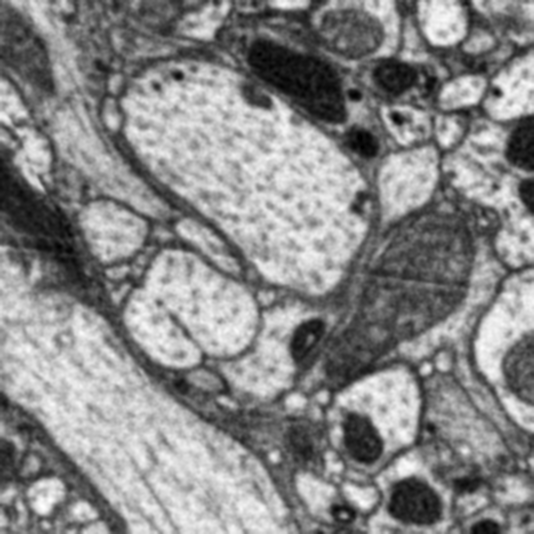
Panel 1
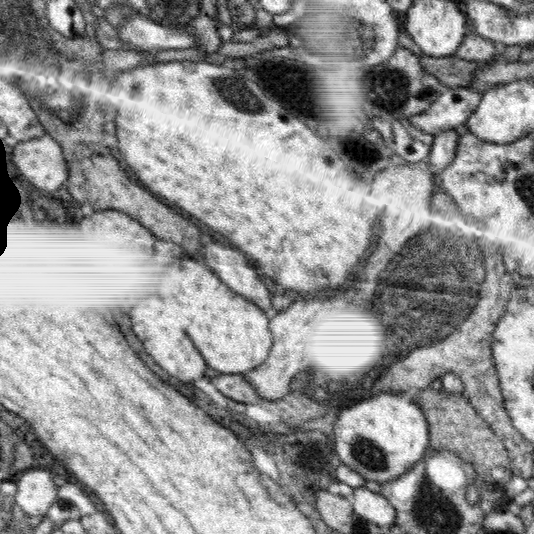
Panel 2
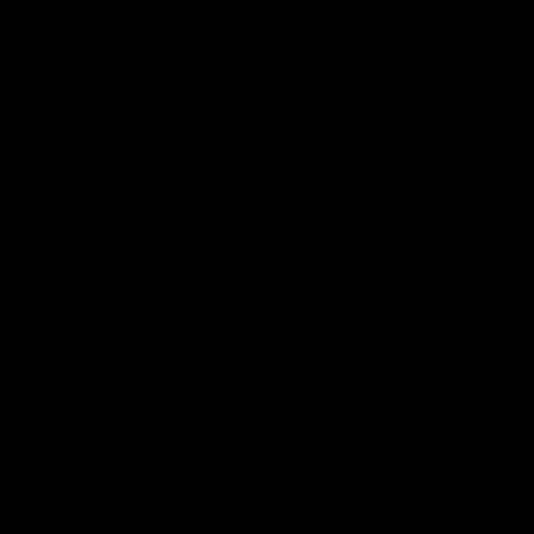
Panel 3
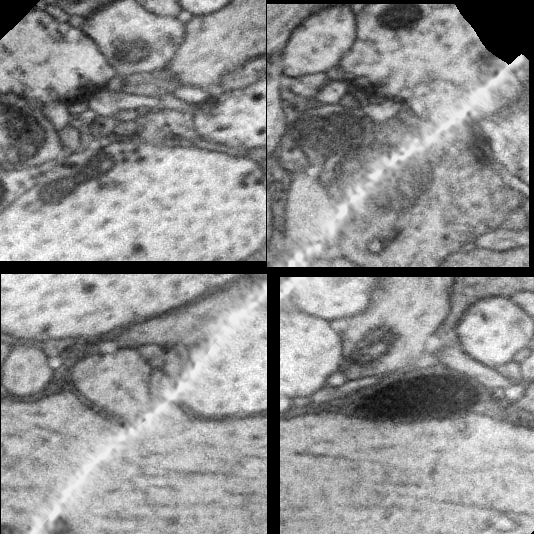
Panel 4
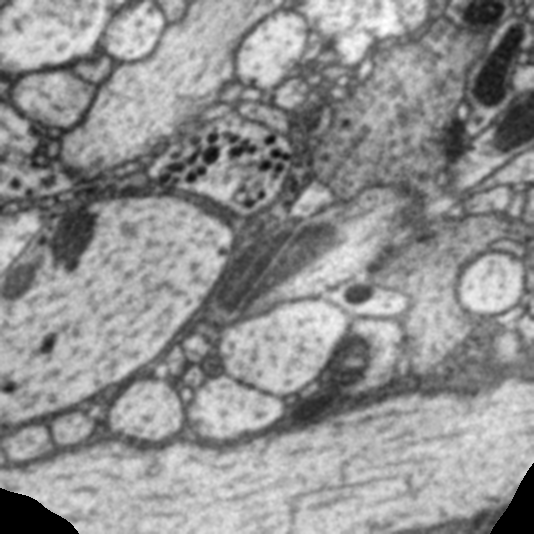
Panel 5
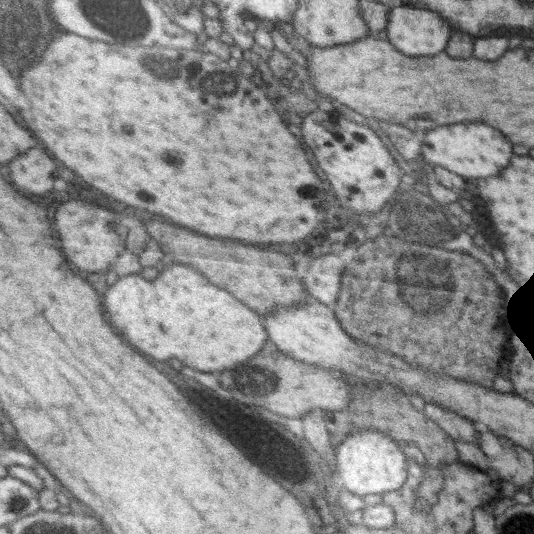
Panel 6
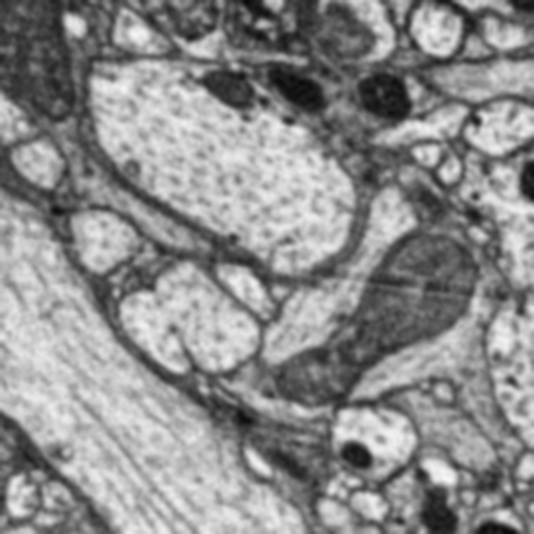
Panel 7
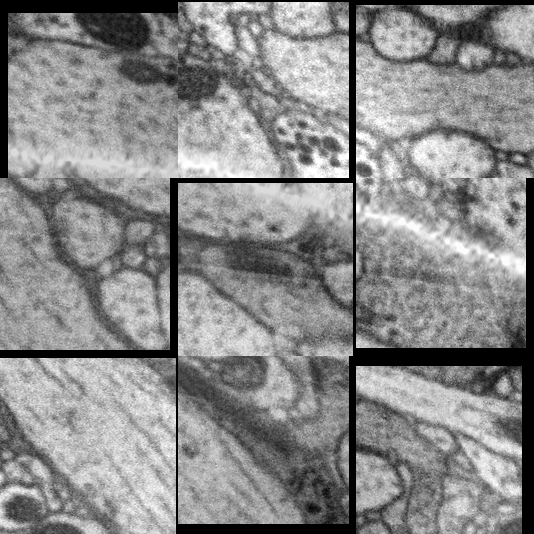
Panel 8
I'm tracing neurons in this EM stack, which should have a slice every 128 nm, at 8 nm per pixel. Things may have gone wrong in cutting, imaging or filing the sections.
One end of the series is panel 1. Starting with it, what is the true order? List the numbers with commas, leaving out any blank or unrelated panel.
1, 2, 7, 4, 6, 8, 5

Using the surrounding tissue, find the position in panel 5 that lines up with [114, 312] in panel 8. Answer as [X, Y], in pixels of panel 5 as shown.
[233, 425]

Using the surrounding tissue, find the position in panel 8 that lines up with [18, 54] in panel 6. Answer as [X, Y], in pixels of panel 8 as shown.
[16, 64]

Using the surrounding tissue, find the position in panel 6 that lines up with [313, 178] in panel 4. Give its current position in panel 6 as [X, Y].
[377, 237]

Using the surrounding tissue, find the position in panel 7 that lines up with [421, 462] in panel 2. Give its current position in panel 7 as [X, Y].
[414, 460]

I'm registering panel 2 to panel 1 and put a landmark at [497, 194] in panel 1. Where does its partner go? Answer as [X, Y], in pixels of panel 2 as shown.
[495, 202]

